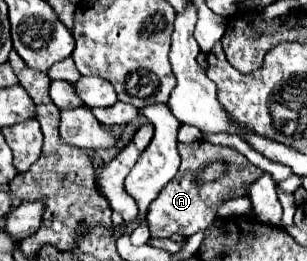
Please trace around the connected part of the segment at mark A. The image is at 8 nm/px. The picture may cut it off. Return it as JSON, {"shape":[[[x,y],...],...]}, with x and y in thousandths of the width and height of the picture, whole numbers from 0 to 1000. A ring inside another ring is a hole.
{"shape":[[[642,536],[622,552],[583,552],[577,575],[590,598],[583,659],[557,697],[544,697],[544,713],[524,728],[524,743],[485,797],[479,843],[485,843],[485,881],[492,881],[498,912],[550,912],[570,889],[616,912],[635,889],[674,881],[700,851],[707,797],[726,774],[772,759],[772,751],[798,751],[805,713],[837,697],[850,682],[850,667],[863,667],[850,644],[824,636],[792,590],[779,590],[765,567],[746,567],[746,559],[694,559],[668,536]],[[681,621],[733,621],[739,659],[681,713],[642,713],[635,705],[642,651],[674,636]]]}

